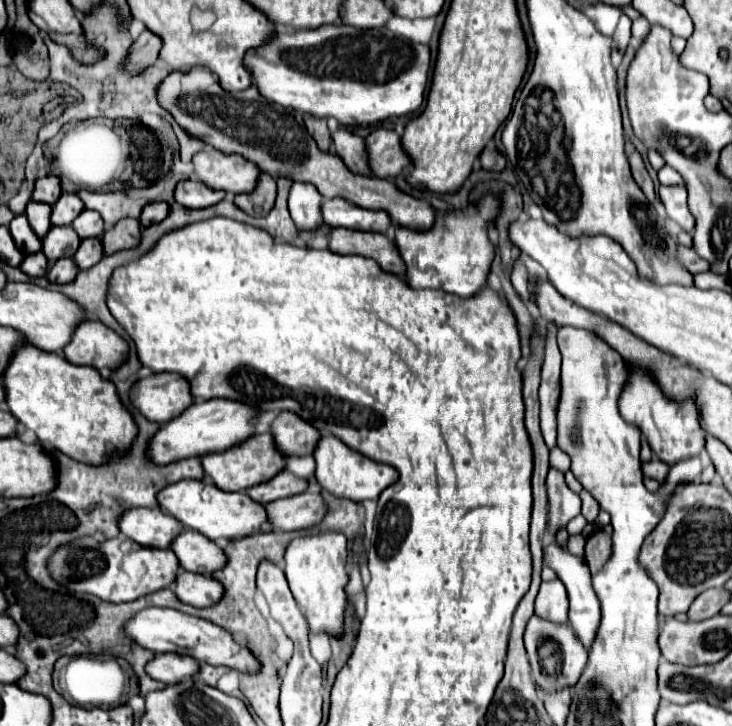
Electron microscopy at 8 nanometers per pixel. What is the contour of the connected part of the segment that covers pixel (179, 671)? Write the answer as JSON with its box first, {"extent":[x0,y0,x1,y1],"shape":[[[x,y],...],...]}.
{"extent":[145,653,199,685],"shape":[[[155,653],[153,659],[147,661],[145,671],[149,677],[171,685],[177,683],[181,677],[191,677],[199,671],[199,663],[189,655],[175,655],[175,653]]]}

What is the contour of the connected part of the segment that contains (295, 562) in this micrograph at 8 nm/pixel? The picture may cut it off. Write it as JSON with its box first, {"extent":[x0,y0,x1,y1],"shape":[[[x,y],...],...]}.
{"extent":[285,531,347,635],"shape":[[[323,531],[315,535],[295,537],[285,551],[285,575],[289,589],[299,607],[305,609],[311,631],[325,631],[339,635],[343,629],[343,615],[347,597],[343,587],[347,585],[347,537],[341,531]]]}

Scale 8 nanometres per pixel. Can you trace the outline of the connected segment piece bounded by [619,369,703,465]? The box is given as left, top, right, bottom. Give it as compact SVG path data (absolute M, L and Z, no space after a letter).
M633 369L633 375L627 381L623 395L619 397L619 411L625 419L629 419L629 423L639 425L639 429L647 437L653 453L659 459L663 459L667 465L673 465L687 457L695 457L703 451L703 431L697 421L695 403L693 401L675 403L675 401L663 397L663 393L651 381L651 377L637 369Z

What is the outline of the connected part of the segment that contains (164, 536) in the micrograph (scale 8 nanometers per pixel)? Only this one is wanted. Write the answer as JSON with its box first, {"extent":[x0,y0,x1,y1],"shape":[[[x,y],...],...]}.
{"extent":[117,507,183,549],"shape":[[[157,507],[153,509],[127,509],[119,519],[117,519],[119,531],[147,547],[157,547],[163,549],[171,539],[175,537],[175,531],[181,531],[183,525],[175,523],[171,515],[159,511]]]}

